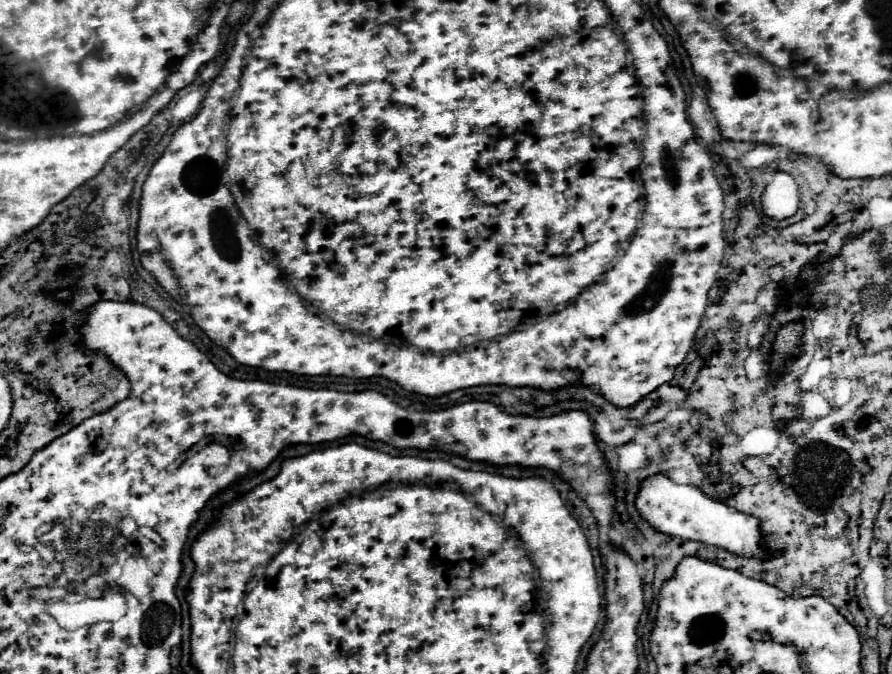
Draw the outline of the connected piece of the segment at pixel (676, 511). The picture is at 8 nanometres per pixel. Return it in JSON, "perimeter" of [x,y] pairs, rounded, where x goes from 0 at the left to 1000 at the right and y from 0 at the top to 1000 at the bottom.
{"perimeter":[[[733,703],[722,712],[713,739],[713,751],[722,772],[726,772],[731,783],[744,792],[814,813],[827,825],[859,825],[859,816],[852,810],[854,792],[850,783],[850,769],[832,763],[809,745],[803,745],[774,718],[756,718],[747,703]]]}

